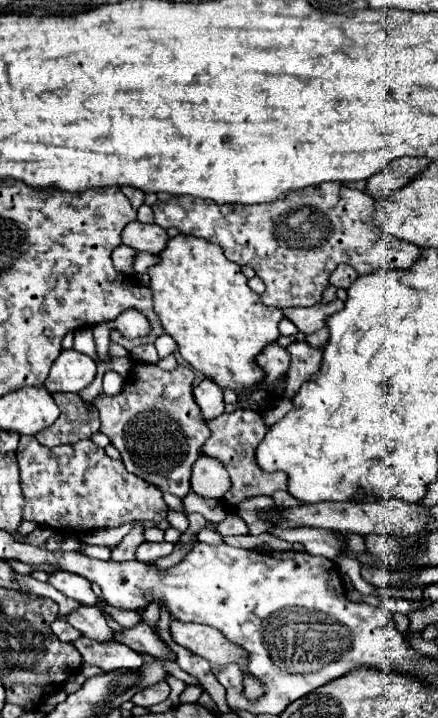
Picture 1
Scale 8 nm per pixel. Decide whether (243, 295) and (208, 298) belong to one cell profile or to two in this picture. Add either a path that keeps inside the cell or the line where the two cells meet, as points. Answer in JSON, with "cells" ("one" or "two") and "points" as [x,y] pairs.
{"cells":"one","points":[[242,301]]}

